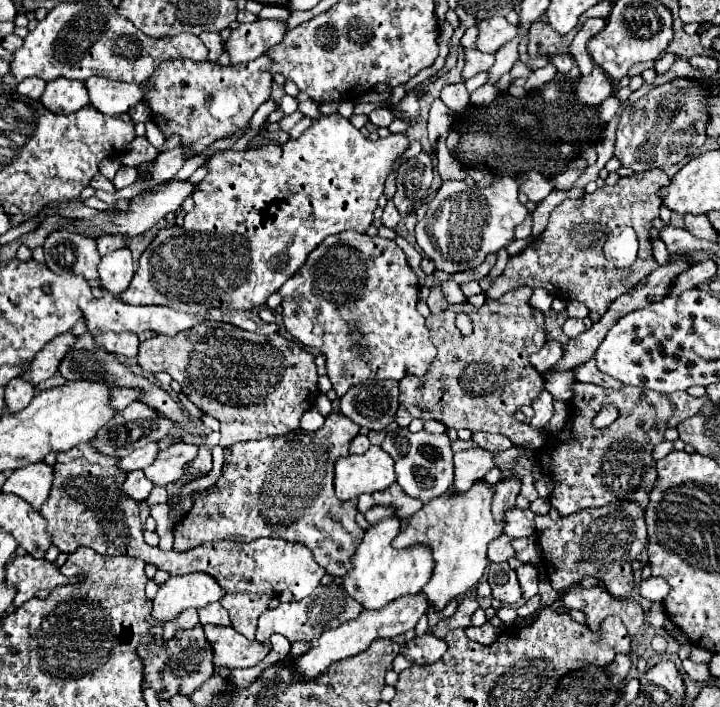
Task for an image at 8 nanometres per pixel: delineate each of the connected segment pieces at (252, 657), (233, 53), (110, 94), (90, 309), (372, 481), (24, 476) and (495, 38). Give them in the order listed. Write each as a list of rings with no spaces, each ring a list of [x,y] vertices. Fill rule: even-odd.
[[[205,626],[205,636],[215,650],[215,668],[249,668],[269,654],[269,644],[247,640],[233,626]]]
[[[258,19],[241,24],[231,30],[231,38],[225,42],[231,64],[247,64],[279,44],[285,36],[285,22],[275,19]]]
[[[91,76],[85,80],[91,104],[103,114],[129,112],[145,96],[145,84],[127,84],[105,80],[101,76]]]
[[[105,292],[101,298],[95,298],[89,304],[85,304],[83,316],[87,320],[87,330],[91,334],[95,330],[101,330],[101,332],[109,332],[109,330],[125,332],[127,330],[127,332],[135,332],[135,334],[139,334],[143,330],[155,330],[157,334],[175,336],[181,330],[189,330],[205,320],[205,314],[187,314],[187,312],[165,308],[165,306],[129,306],[129,304],[123,304],[111,292]]]
[[[371,446],[363,454],[349,454],[335,464],[335,494],[343,502],[365,492],[385,490],[393,482],[393,458],[381,446]]]
[[[37,462],[13,470],[13,474],[7,478],[3,486],[3,492],[17,494],[39,510],[49,496],[51,484],[53,484],[53,466],[49,466],[47,462]]]
[[[503,16],[481,20],[477,28],[479,28],[477,50],[485,54],[495,54],[503,44],[507,44],[509,40],[513,40],[513,36],[517,36],[517,26],[509,24]]]

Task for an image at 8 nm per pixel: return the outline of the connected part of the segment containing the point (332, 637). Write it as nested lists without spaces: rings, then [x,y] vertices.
[[[417,594],[417,596],[403,596],[401,600],[393,600],[393,604],[387,604],[385,608],[379,608],[379,610],[363,610],[355,620],[349,620],[335,630],[323,632],[317,640],[313,640],[309,652],[297,658],[297,670],[303,674],[303,678],[311,680],[323,674],[329,664],[363,652],[377,638],[395,638],[395,636],[407,634],[409,630],[415,628],[417,620],[427,612],[427,606],[429,602],[425,600],[425,596]]]

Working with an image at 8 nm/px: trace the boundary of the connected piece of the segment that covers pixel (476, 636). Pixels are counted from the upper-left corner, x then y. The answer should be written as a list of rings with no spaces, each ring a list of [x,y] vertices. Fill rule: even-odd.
[[[487,622],[487,624],[479,626],[479,628],[469,626],[467,636],[471,640],[475,640],[475,642],[481,642],[481,644],[493,644],[493,640],[497,640],[497,636],[499,636],[499,630]]]

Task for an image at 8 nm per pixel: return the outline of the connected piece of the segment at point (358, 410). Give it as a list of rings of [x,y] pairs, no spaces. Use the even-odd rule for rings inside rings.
[[[367,380],[339,398],[339,408],[361,428],[385,430],[399,408],[399,382]]]

